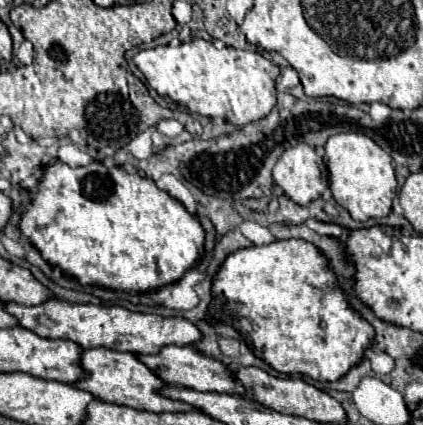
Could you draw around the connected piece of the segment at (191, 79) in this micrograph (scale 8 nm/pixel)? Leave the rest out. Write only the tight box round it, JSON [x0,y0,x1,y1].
[132,39,280,125]

